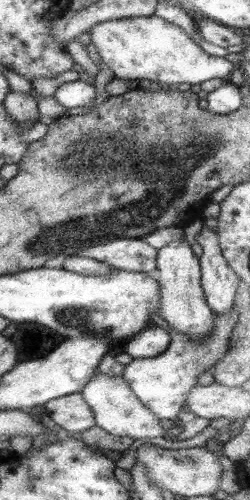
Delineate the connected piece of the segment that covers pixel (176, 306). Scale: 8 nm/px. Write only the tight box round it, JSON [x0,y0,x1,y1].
[151,237,215,341]

